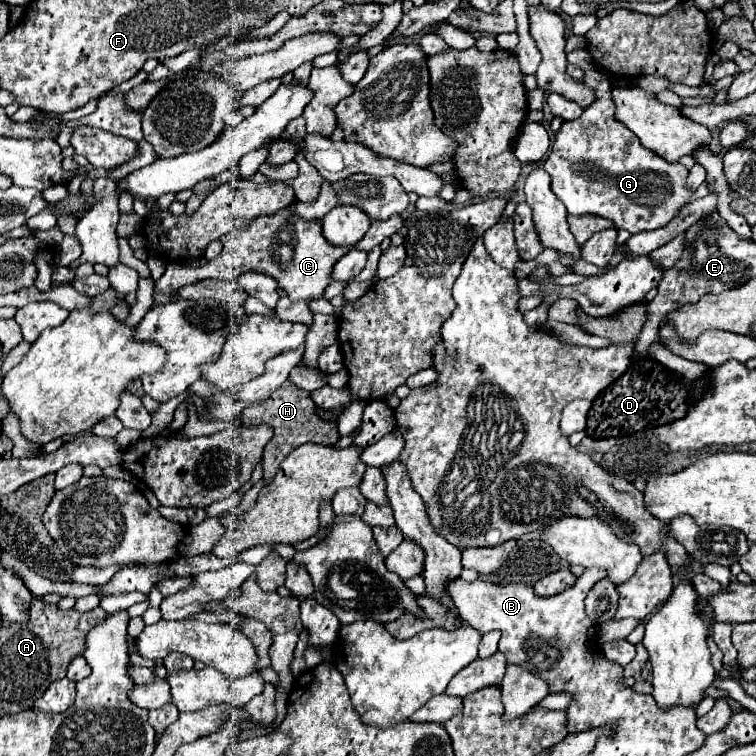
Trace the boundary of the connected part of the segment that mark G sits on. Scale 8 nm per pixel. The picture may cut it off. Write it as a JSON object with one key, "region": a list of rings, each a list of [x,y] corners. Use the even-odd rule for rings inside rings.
{"region":[[[570,51],[568,63],[586,71],[584,83],[594,91],[596,101],[578,119],[564,121],[554,135],[544,161],[544,169],[552,177],[554,195],[566,205],[570,215],[598,215],[632,235],[664,227],[692,197],[692,191],[686,187],[688,169],[680,163],[666,163],[654,151],[642,147],[640,139],[614,117],[616,107],[610,81],[594,67],[588,51]]]}

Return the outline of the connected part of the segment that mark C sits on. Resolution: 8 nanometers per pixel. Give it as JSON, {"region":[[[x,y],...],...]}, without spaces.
{"region":[[[280,211],[274,215],[260,215],[244,231],[226,233],[222,237],[222,243],[224,243],[224,251],[202,269],[190,269],[180,263],[168,263],[166,273],[154,283],[154,303],[166,303],[166,299],[162,299],[166,291],[174,291],[174,287],[184,287],[186,283],[194,283],[194,279],[230,281],[230,279],[238,279],[242,271],[256,271],[274,277],[278,285],[286,289],[290,301],[320,299],[326,287],[334,281],[332,279],[334,263],[348,251],[348,247],[334,247],[326,243],[318,221],[302,221],[292,215],[288,217],[286,213]]]}

